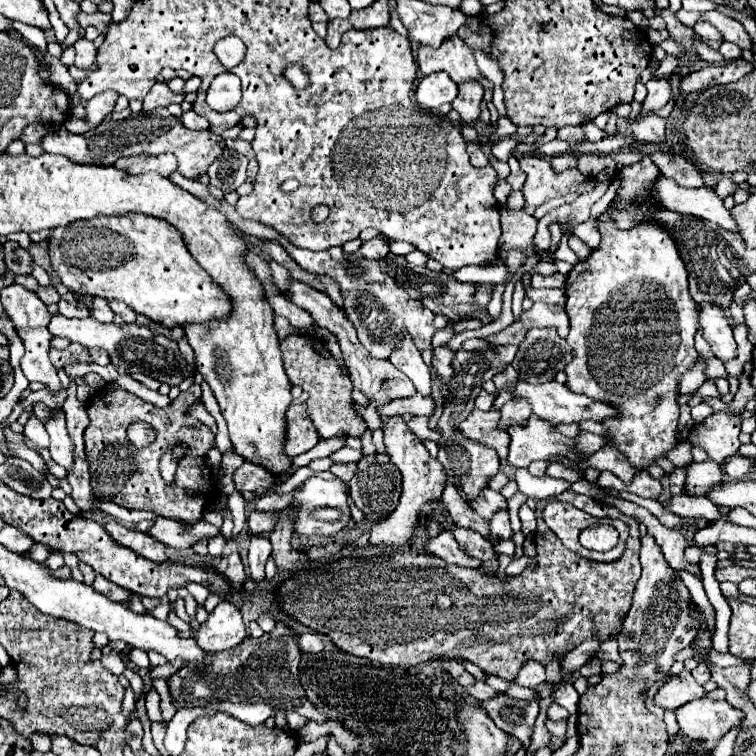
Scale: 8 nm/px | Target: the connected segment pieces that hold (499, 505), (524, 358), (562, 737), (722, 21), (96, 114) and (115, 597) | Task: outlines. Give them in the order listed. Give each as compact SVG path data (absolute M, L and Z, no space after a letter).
M484 489L482 495L480 495L476 501L470 503L470 507L472 507L482 519L490 521L494 513L498 513L498 511L502 511L502 509L508 509L508 501L506 501L500 493L496 493L496 491L492 491L492 489Z
M530 329L528 337L518 347L512 367L520 373L520 381L548 383L572 361L572 357L572 349L558 337L556 329Z
M546 719L546 729L550 731L552 739L548 743L550 751L558 751L564 743L566 743L566 721L552 721L552 719Z
M702 11L700 17L704 21L708 21L710 25L714 25L722 33L724 41L732 41L740 49L752 49L752 41L750 41L750 37L748 37L748 33L746 33L746 29L742 27L740 21L726 17L720 11Z
M104 91L94 95L88 103L86 103L86 121L92 125L98 125L108 113L112 113L114 105L116 105L118 93L116 91Z
M96 575L96 581L92 583L92 587L94 587L96 591L104 593L108 599L112 599L112 601L116 601L116 603L124 603L124 601L128 599L128 595L130 595L128 589L124 589L124 587L116 585L116 583L108 581L108 579L104 579L102 575Z

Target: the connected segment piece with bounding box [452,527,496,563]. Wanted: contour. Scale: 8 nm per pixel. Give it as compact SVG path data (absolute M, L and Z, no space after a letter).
M460 527L452 529L452 533L454 533L458 545L460 545L470 557L474 557L474 559L478 559L478 561L482 561L482 563L496 559L496 551L494 551L492 543L484 541L484 537L482 537L480 533L476 533L476 531L472 531L472 529L460 529Z

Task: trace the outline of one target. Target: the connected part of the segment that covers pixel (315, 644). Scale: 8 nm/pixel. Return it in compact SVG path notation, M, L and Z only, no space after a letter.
M302 633L300 635L300 647L308 653L320 653L324 649L320 633Z

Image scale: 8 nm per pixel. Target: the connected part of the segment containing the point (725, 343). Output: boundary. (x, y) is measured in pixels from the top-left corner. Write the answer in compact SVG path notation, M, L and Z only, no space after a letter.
M702 305L700 329L704 329L704 339L710 343L718 361L728 363L736 357L736 341L732 335L732 323L726 317L722 307Z

